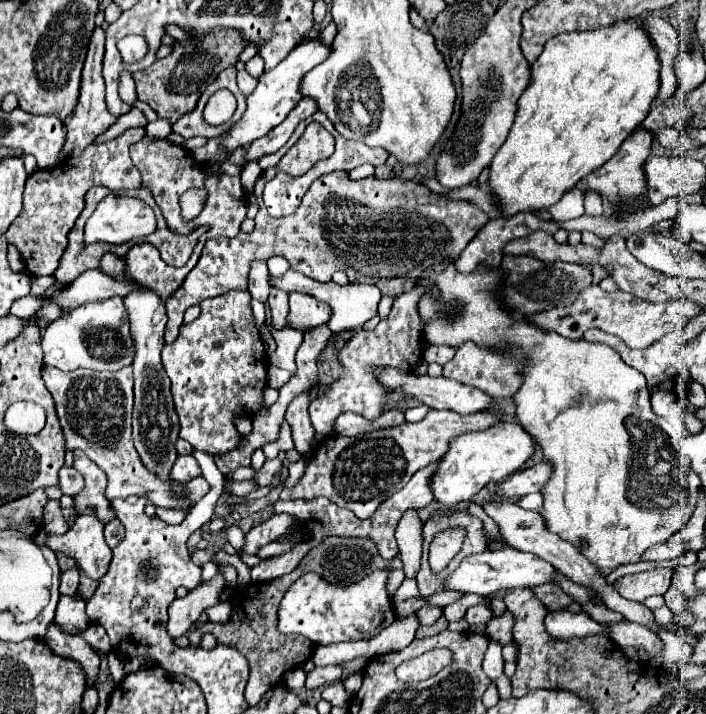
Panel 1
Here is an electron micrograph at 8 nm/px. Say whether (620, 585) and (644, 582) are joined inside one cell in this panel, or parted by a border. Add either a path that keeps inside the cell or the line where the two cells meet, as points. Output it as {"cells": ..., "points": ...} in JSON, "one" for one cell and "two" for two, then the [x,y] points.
{"cells":"one","points":[[631,588]]}

